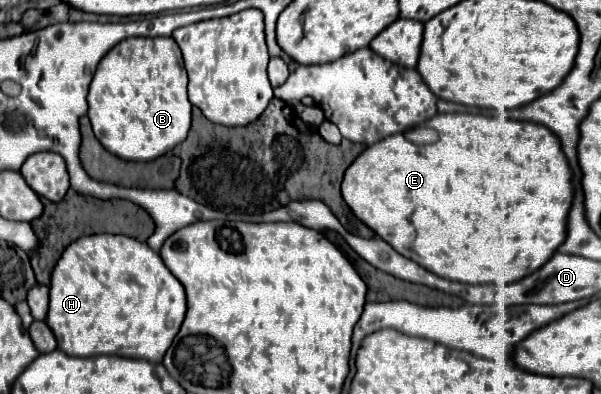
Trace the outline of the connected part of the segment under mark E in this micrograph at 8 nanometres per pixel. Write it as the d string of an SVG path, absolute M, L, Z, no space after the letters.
M440 113L428 119L428 127L432 127L438 133L436 143L428 145L416 145L408 141L402 133L390 135L380 139L378 143L366 147L354 163L346 169L342 179L342 199L352 209L352 213L368 225L378 237L382 237L386 243L390 243L400 255L412 259L414 263L422 265L424 269L436 273L438 277L460 281L460 283L494 283L494 285L508 285L514 281L520 281L522 275L530 275L536 271L536 267L542 267L560 247L566 235L564 219L568 217L568 207L572 203L572 185L570 185L570 167L566 163L566 157L562 153L560 141L552 131L546 127L540 127L536 123L524 123L524 121L512 121L502 117L484 117L484 115L470 115L470 113Z

